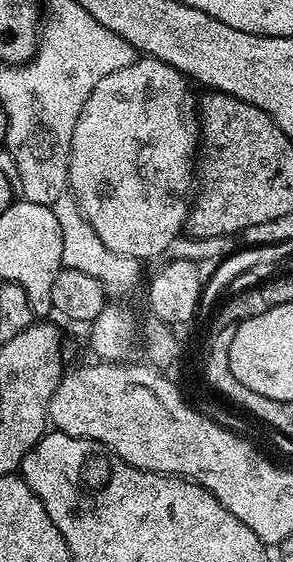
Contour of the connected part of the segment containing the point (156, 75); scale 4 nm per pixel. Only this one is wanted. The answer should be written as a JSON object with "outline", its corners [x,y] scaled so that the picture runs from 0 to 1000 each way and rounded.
{"outline":[[[515,98],[481,100],[430,119],[416,119],[416,126],[389,126],[389,133],[362,133],[362,141],[348,141],[334,155],[307,162],[307,176],[294,176],[280,190],[280,205],[266,205],[266,219],[253,226],[239,290],[232,292],[232,329],[246,335],[259,359],[273,363],[273,375],[307,397],[307,404],[334,411],[334,425],[348,425],[348,432],[362,432],[375,447],[403,447],[403,454],[464,457],[481,468],[502,466],[502,457],[532,457],[543,450],[570,452],[590,429],[618,420],[642,391],[648,358],[645,352],[638,358],[628,349],[642,343],[642,299],[652,294],[659,299],[662,274],[676,265],[676,244],[662,235],[662,194],[659,189],[655,194],[642,189],[642,151],[648,153],[645,139],[611,130],[594,119],[570,116],[567,110],[543,109]]]}

